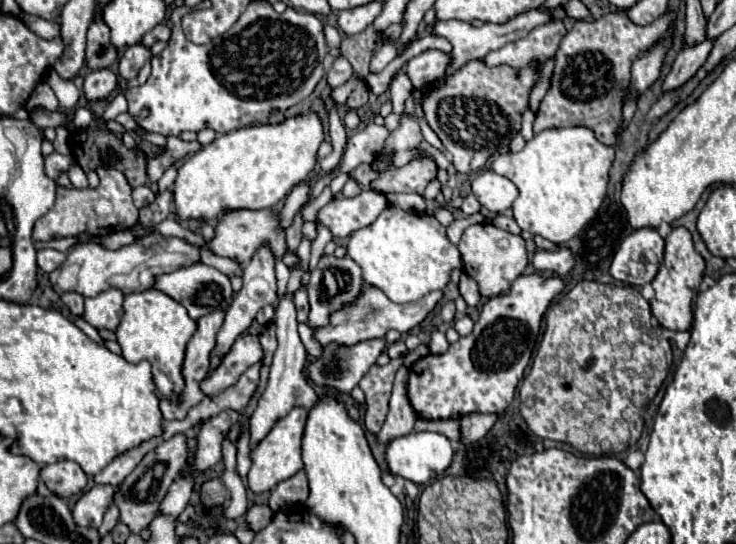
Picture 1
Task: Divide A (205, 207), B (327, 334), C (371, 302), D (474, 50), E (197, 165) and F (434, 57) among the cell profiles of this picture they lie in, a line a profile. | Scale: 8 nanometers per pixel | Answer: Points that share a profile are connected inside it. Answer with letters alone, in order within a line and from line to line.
A E
B C
D
F

